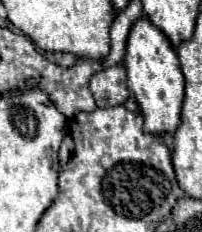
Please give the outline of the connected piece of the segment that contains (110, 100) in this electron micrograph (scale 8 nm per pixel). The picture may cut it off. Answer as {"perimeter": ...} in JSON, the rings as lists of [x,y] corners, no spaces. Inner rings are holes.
{"perimeter":[[[122,64],[96,72],[90,78],[88,86],[90,86],[90,92],[92,92],[98,108],[120,106],[130,98],[130,92],[126,86],[126,70]]]}

